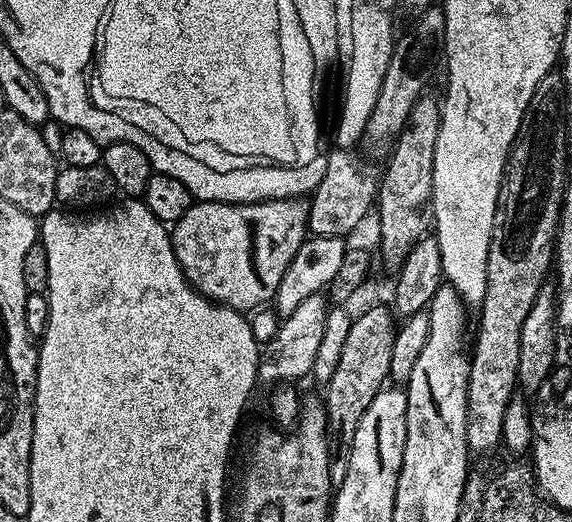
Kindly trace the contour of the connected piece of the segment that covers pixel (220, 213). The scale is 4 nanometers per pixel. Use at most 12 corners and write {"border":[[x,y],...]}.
{"border":[[302,197],[192,203],[170,230],[188,283],[248,311],[309,236]]}

